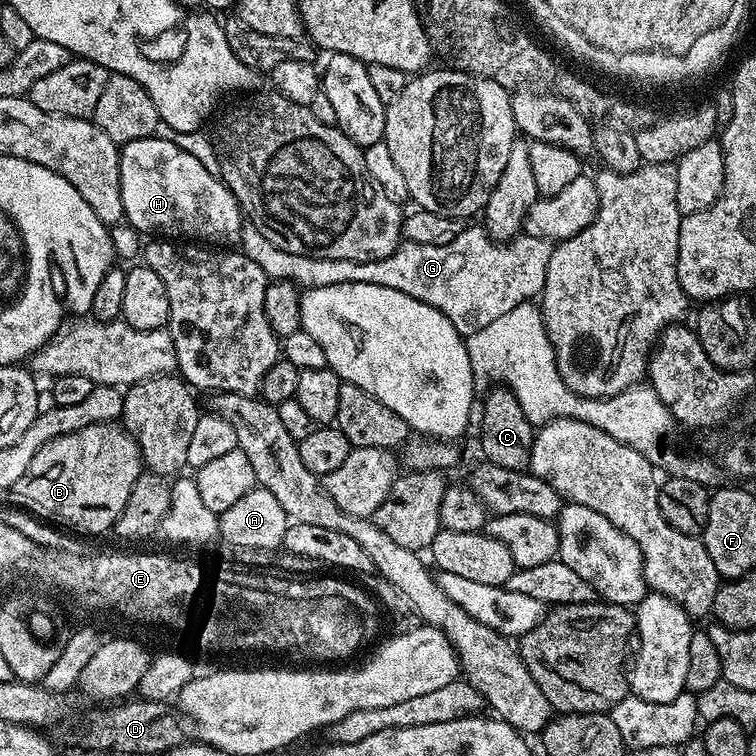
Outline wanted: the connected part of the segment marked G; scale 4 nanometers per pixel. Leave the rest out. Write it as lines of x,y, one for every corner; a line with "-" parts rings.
251,226
245,227
241,232
238,244
244,255
250,258
250,262
258,262
258,266
262,266
269,281
289,280
291,284
304,290
318,286
353,284
354,282
390,286
390,290
402,290
402,294
410,294
410,298
414,298
418,302
426,302
430,306
442,310
442,314
446,314
446,318
450,318
450,322
454,322
454,330
458,330
465,338
482,330
482,326
490,326
490,322
502,318
502,314
514,310
514,306
522,306
535,301
543,293
546,282
546,266
550,266
550,254
554,247
551,240
534,238
527,234
513,236
507,242
497,242
489,236
483,226
476,226
476,228
465,226
462,234
458,234
458,238
454,238
454,242
445,244
426,246
425,244
404,242
394,254
390,254
390,258
382,258
374,262
350,262
334,258
310,258
309,256
290,254
286,250
278,250
278,246
274,246
274,242
269,242
263,234
258,234
258,230

